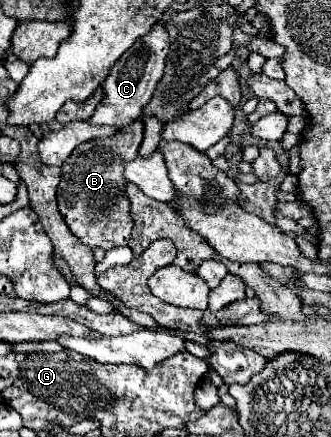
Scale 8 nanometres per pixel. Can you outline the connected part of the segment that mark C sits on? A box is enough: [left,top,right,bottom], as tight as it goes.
[89,21,169,127]

